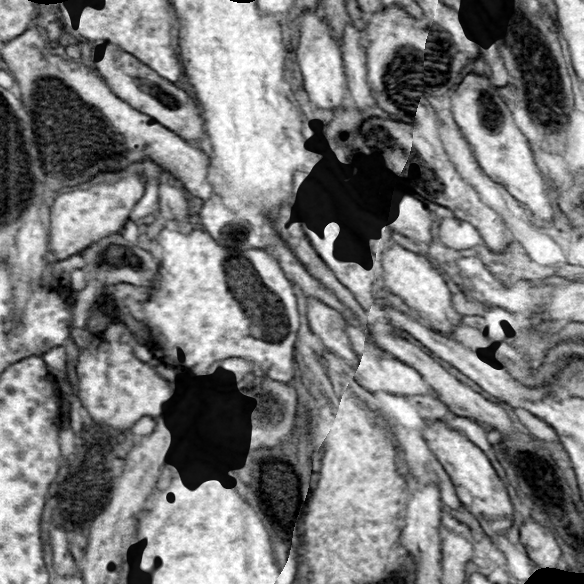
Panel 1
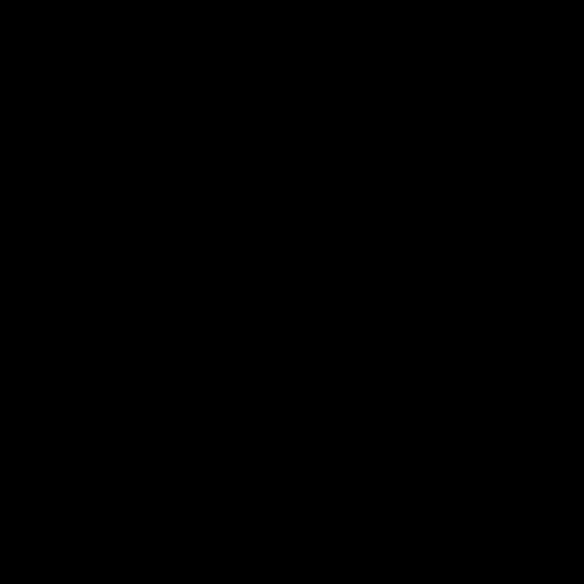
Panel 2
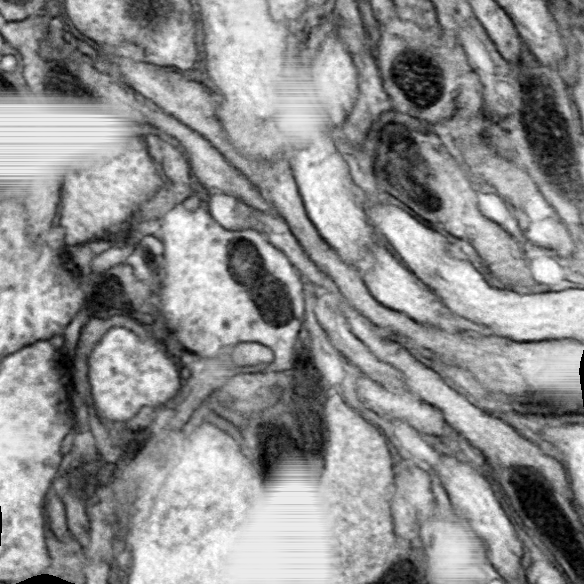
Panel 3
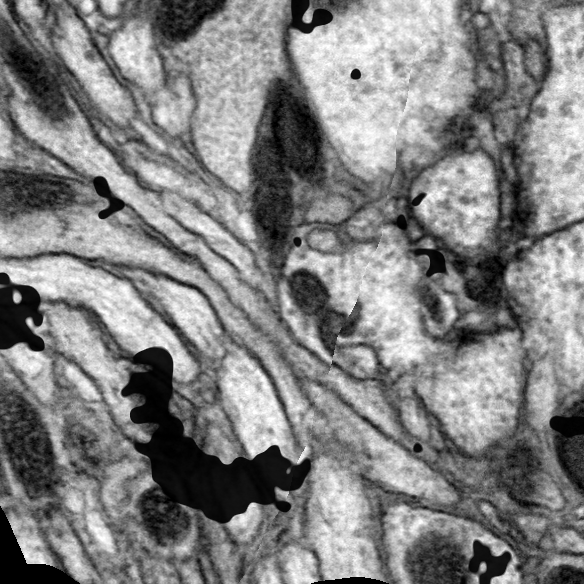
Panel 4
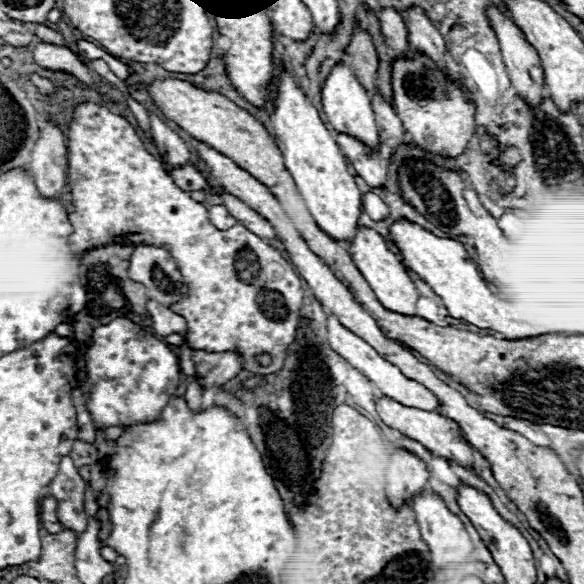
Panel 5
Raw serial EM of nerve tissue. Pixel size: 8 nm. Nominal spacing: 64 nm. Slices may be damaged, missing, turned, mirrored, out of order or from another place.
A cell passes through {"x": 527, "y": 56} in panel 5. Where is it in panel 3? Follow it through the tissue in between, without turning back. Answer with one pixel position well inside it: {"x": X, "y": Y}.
{"x": 500, "y": 27}

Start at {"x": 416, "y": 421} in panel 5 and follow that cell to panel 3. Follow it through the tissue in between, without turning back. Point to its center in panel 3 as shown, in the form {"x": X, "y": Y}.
{"x": 384, "y": 400}

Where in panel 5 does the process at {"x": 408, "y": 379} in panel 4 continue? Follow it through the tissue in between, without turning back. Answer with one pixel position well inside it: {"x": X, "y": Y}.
{"x": 188, "y": 179}

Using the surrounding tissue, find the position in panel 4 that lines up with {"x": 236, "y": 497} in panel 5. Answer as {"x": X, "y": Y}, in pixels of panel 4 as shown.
{"x": 345, "y": 98}

